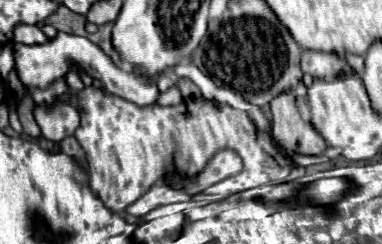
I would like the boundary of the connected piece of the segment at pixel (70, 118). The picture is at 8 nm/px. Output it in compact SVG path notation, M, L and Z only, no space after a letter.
M60 102L60 106L52 106L52 110L44 110L44 106L34 104L34 118L42 130L42 136L52 142L72 136L80 126L80 114L72 102Z

